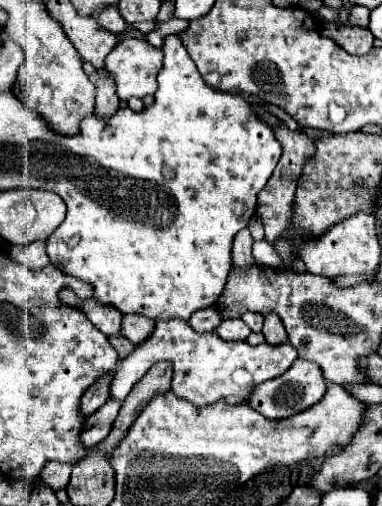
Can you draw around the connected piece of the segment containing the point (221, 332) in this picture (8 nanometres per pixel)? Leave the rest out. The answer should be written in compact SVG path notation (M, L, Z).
M240 318L224 320L216 332L222 340L246 340L250 336L250 328Z

